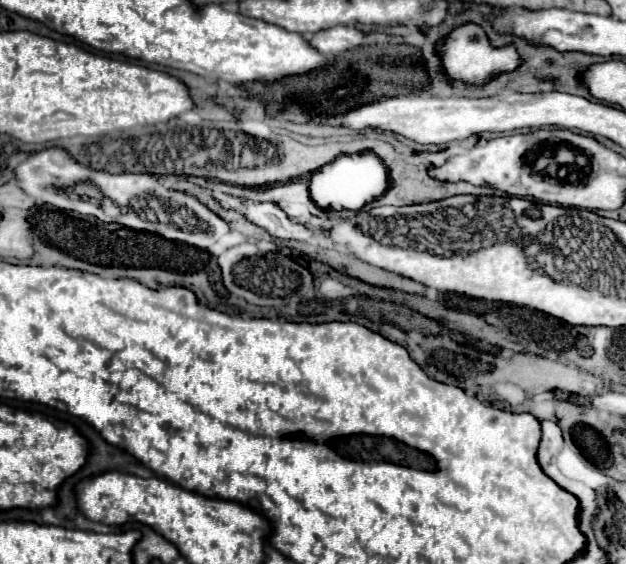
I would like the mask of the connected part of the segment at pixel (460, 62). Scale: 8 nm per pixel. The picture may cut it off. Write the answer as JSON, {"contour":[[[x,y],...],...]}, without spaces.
{"contour":[[[465,22],[453,28],[449,34],[439,38],[435,42],[435,54],[441,60],[441,68],[449,80],[457,80],[465,86],[483,86],[485,82],[507,74],[515,72],[525,64],[525,58],[521,52],[515,48],[515,44],[505,44],[505,46],[493,46],[489,42],[489,36],[481,24],[475,22]]]}

